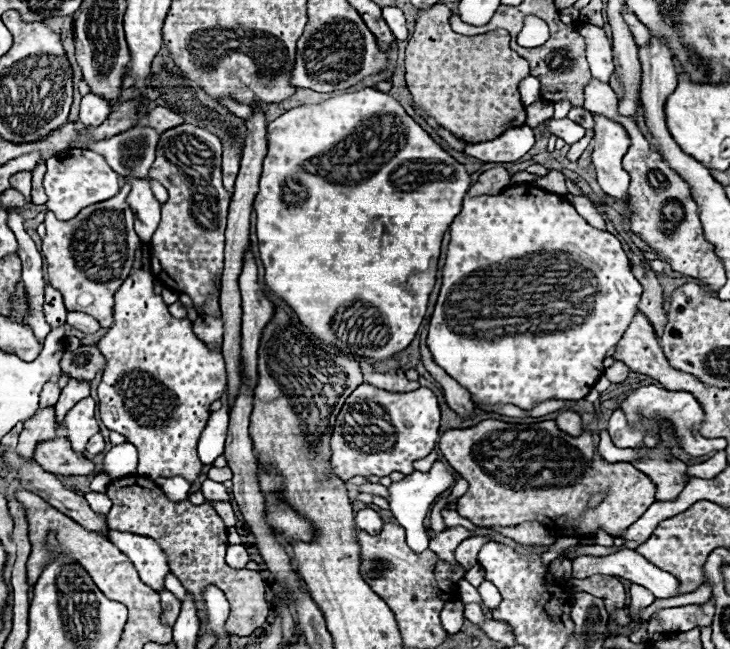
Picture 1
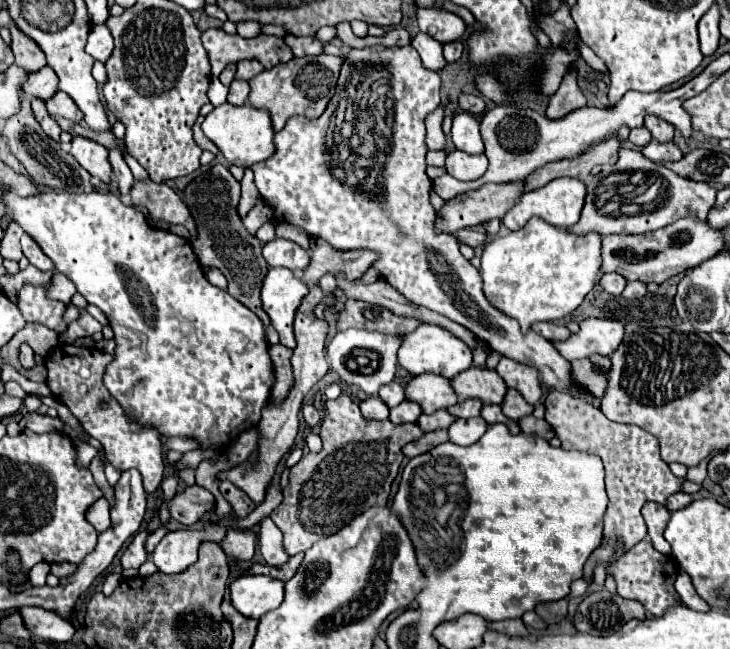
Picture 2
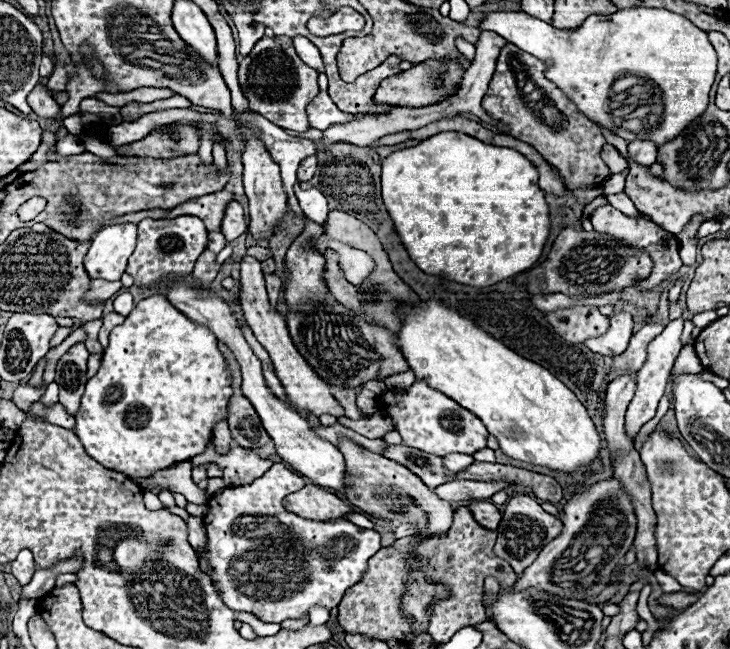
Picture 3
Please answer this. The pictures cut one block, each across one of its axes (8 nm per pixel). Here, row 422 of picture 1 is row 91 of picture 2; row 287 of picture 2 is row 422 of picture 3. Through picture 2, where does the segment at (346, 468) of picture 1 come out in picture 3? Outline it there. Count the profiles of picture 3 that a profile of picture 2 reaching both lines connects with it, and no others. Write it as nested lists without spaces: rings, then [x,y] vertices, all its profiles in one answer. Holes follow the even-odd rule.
[[[416,380],[410,388],[402,392],[384,392],[378,402],[378,410],[382,410],[386,416],[392,418],[394,430],[402,436],[402,444],[434,454],[434,456],[446,456],[446,454],[474,454],[482,448],[486,448],[486,426],[482,420],[478,420],[472,412],[466,412],[460,404],[454,404],[446,394],[434,390],[428,386],[428,380]]]

